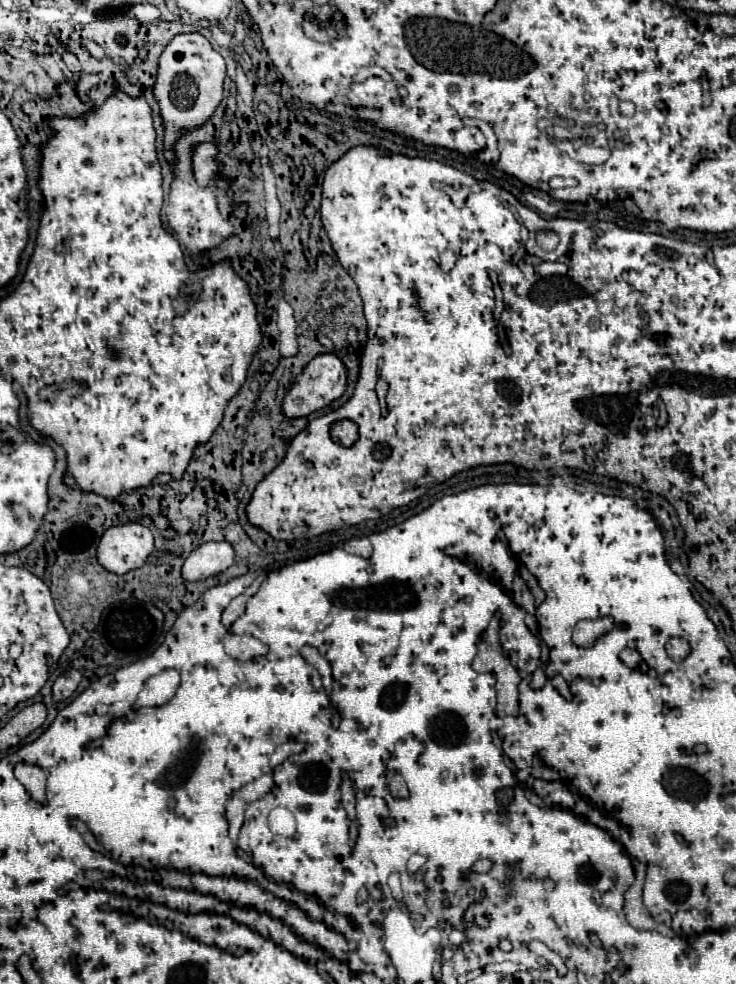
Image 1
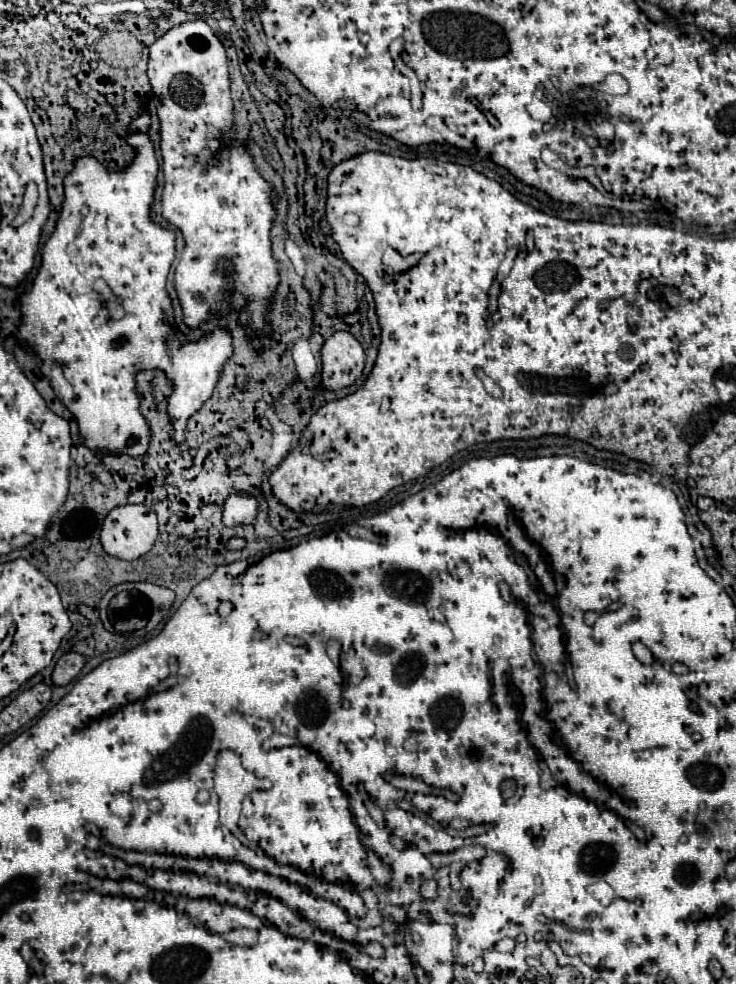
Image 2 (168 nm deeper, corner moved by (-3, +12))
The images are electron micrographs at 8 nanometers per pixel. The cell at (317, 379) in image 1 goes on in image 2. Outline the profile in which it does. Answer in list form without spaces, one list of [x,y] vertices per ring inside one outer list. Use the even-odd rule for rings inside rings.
[[[335,332],[321,350],[323,380],[321,388],[341,390],[351,386],[365,368],[365,350],[349,332]]]

